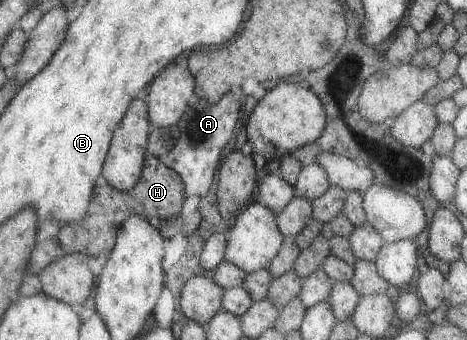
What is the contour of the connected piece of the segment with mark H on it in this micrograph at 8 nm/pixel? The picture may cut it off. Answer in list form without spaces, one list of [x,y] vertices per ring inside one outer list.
[[[145,156],[140,180],[136,182],[134,188],[127,191],[119,191],[108,183],[104,185],[94,185],[88,212],[78,224],[63,224],[56,232],[56,242],[59,246],[60,254],[70,252],[78,253],[78,246],[82,246],[82,254],[87,256],[108,256],[112,250],[115,234],[119,225],[131,214],[138,214],[142,218],[158,218],[158,232],[163,239],[174,238],[174,236],[185,236],[190,238],[198,228],[200,215],[197,210],[188,216],[179,213],[181,202],[184,197],[183,184],[180,177],[153,156]]]

